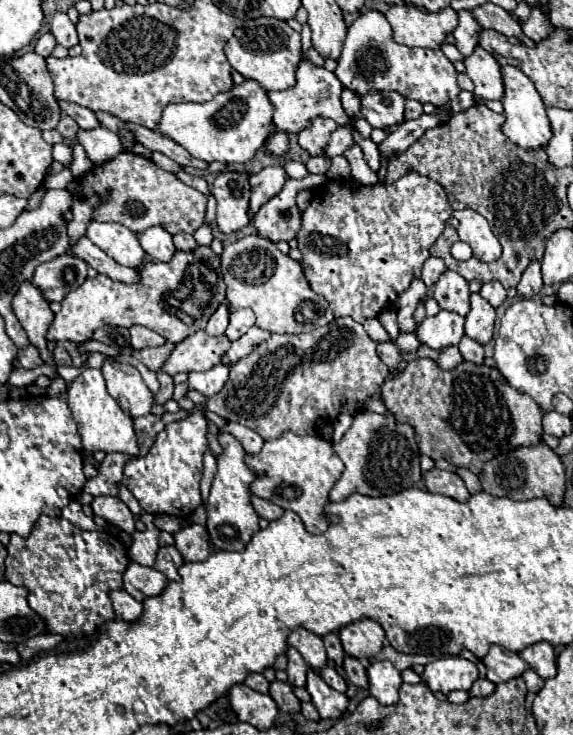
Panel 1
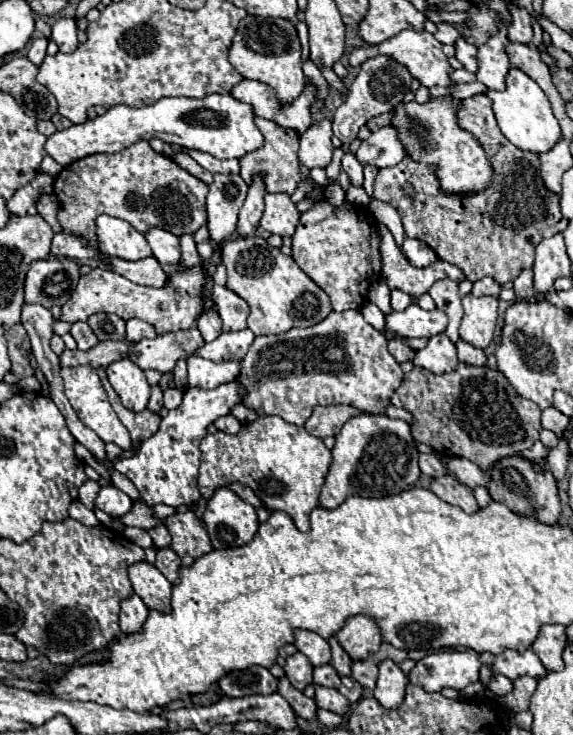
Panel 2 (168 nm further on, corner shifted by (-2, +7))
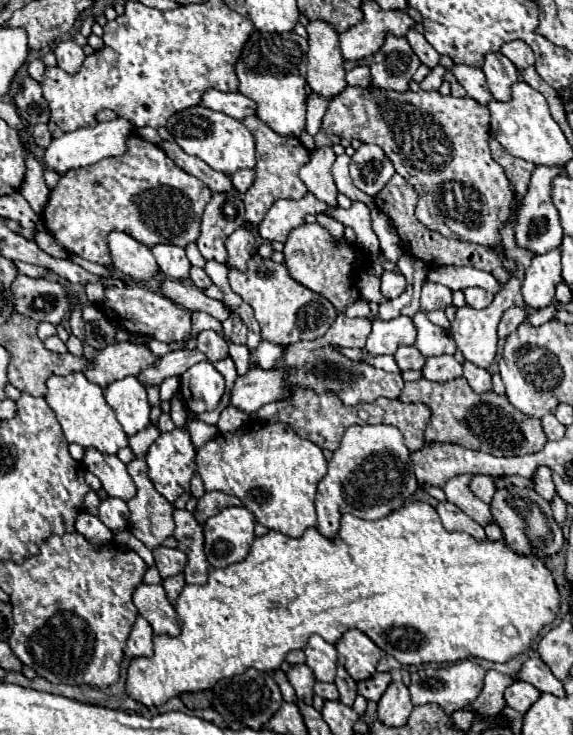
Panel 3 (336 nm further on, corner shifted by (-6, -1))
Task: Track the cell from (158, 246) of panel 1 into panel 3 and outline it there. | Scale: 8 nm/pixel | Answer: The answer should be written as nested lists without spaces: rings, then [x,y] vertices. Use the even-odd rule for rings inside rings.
[[[156,244],[152,248],[152,254],[154,254],[160,270],[168,278],[172,278],[172,280],[188,278],[188,270],[192,264],[188,262],[184,248],[174,246],[174,244]]]

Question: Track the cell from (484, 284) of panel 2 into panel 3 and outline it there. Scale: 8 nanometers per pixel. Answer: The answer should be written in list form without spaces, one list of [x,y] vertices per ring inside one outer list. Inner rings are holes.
[[[466,288],[466,290],[464,290],[464,296],[466,296],[468,306],[472,306],[472,308],[476,308],[476,310],[482,310],[482,308],[490,306],[490,302],[494,300],[494,296],[488,294],[488,292],[482,290],[482,288]]]

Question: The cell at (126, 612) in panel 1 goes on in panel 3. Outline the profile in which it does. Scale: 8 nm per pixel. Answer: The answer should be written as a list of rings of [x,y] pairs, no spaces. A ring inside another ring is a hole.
[[[138,614],[136,622],[132,626],[132,632],[126,642],[126,654],[128,658],[138,658],[138,656],[150,656],[152,654],[152,626]]]

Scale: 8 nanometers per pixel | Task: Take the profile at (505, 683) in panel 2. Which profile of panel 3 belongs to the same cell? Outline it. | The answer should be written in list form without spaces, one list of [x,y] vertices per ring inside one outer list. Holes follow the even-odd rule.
[[[514,682],[504,692],[506,704],[512,706],[514,710],[522,712],[522,714],[538,700],[538,696],[540,696],[540,692],[532,684],[528,684],[528,682]]]

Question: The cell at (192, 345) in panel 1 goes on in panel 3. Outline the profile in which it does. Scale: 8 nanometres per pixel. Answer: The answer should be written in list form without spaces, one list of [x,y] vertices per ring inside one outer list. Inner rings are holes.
[[[116,342],[114,346],[106,346],[106,350],[100,350],[96,364],[88,362],[84,374],[86,378],[90,378],[90,382],[96,382],[104,388],[114,380],[138,376],[142,370],[158,364],[158,360],[160,358],[146,344]]]

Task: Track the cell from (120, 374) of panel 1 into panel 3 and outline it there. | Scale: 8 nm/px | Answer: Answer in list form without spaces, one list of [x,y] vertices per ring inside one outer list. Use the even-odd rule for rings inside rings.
[[[128,376],[108,384],[104,396],[112,410],[116,412],[116,418],[128,436],[148,426],[150,404],[146,398],[146,388],[138,378]]]

